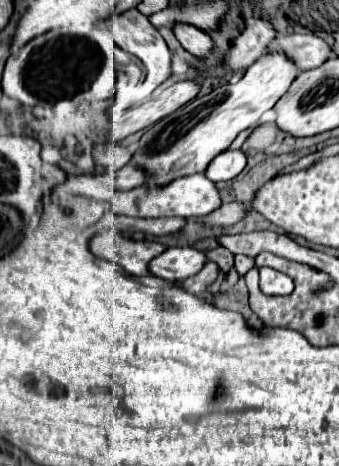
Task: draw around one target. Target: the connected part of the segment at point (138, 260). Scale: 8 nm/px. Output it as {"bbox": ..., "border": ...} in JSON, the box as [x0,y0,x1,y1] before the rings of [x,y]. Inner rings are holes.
{"bbox":[89,230,165,276],"border":[[[103,230],[101,234],[97,234],[91,240],[89,248],[93,248],[93,254],[97,258],[105,258],[113,264],[119,264],[125,272],[133,276],[151,276],[149,262],[165,250],[161,242],[125,240],[115,230]]]}

